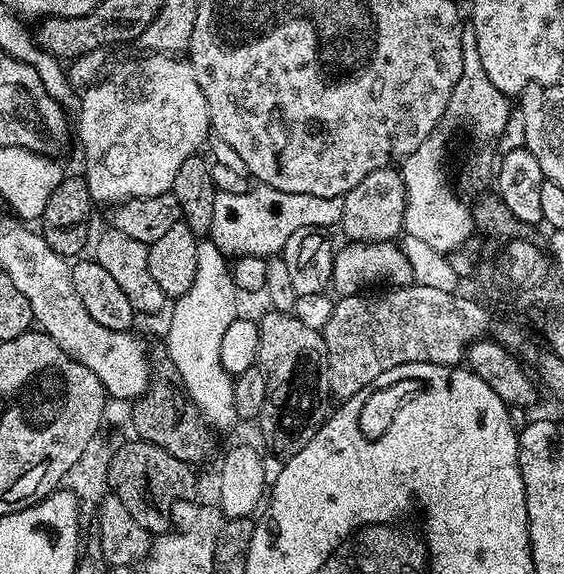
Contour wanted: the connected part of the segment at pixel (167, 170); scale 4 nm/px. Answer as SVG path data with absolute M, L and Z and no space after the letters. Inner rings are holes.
M148 52L143 56L147 57L135 57L132 61L121 62L115 70L112 68L106 76L96 81L94 85L82 90L83 102L79 105L79 141L83 144L83 165L87 168L85 170L87 186L92 202L99 204L100 201L101 204L107 205L106 207L114 207L120 201L128 201L134 197L152 197L153 195L172 192L172 185L177 176L177 171L181 168L181 163L185 162L185 159L189 159L190 156L198 154L203 149L201 148L203 140L205 140L205 145L209 134L212 132L209 107L205 101L205 91L201 91L201 86L197 83L197 75L193 75L190 60L179 55L165 53Z

